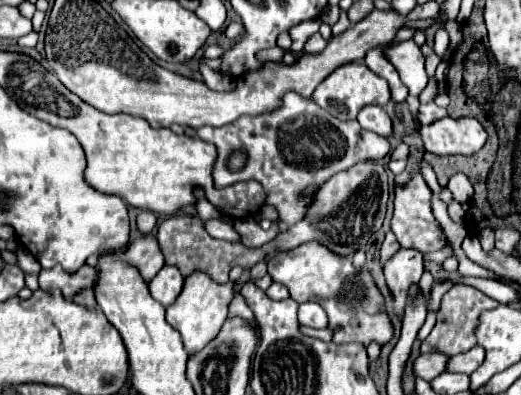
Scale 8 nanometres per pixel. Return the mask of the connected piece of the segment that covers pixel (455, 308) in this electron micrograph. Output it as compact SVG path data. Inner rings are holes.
M454 285L442 297L442 305L440 305L440 311L438 311L438 321L436 321L432 333L422 343L422 351L440 351L440 353L446 353L446 355L466 353L468 349L472 349L476 345L474 327L478 323L478 317L482 315L482 311L488 311L488 309L492 309L496 305L498 305L496 299L490 299L482 291L478 291L476 287Z

